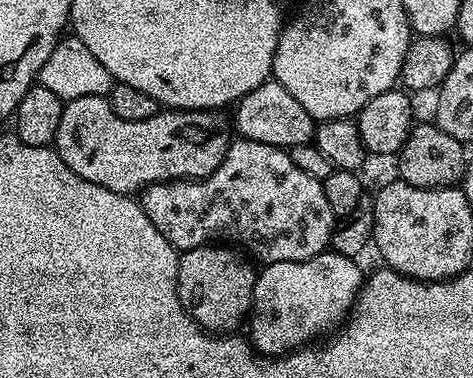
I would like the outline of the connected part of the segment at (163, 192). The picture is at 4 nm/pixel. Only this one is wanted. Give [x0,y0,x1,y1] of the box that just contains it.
[140,137,336,264]

